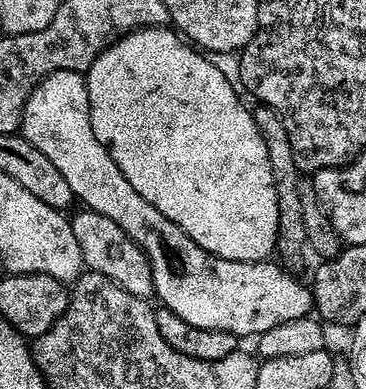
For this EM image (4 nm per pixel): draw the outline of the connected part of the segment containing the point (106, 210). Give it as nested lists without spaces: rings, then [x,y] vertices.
[[[60,70],[51,72],[39,85],[33,89],[31,96],[27,96],[27,104],[23,108],[21,117],[21,137],[26,138],[55,168],[63,175],[63,180],[71,184],[74,199],[82,207],[99,212],[107,216],[107,220],[115,220],[123,232],[135,240],[135,244],[147,256],[151,264],[151,280],[156,301],[164,309],[175,312],[187,324],[195,324],[195,328],[208,330],[222,330],[236,334],[238,339],[252,339],[258,334],[267,332],[267,328],[275,328],[275,324],[287,324],[289,320],[299,320],[306,317],[314,309],[313,292],[297,278],[292,278],[284,265],[276,266],[273,260],[264,262],[240,262],[239,260],[223,260],[195,244],[159,208],[147,204],[131,184],[127,184],[127,176],[119,172],[119,164],[111,160],[107,148],[95,140],[95,132],[91,128],[89,115],[89,83],[84,73],[76,70]]]

